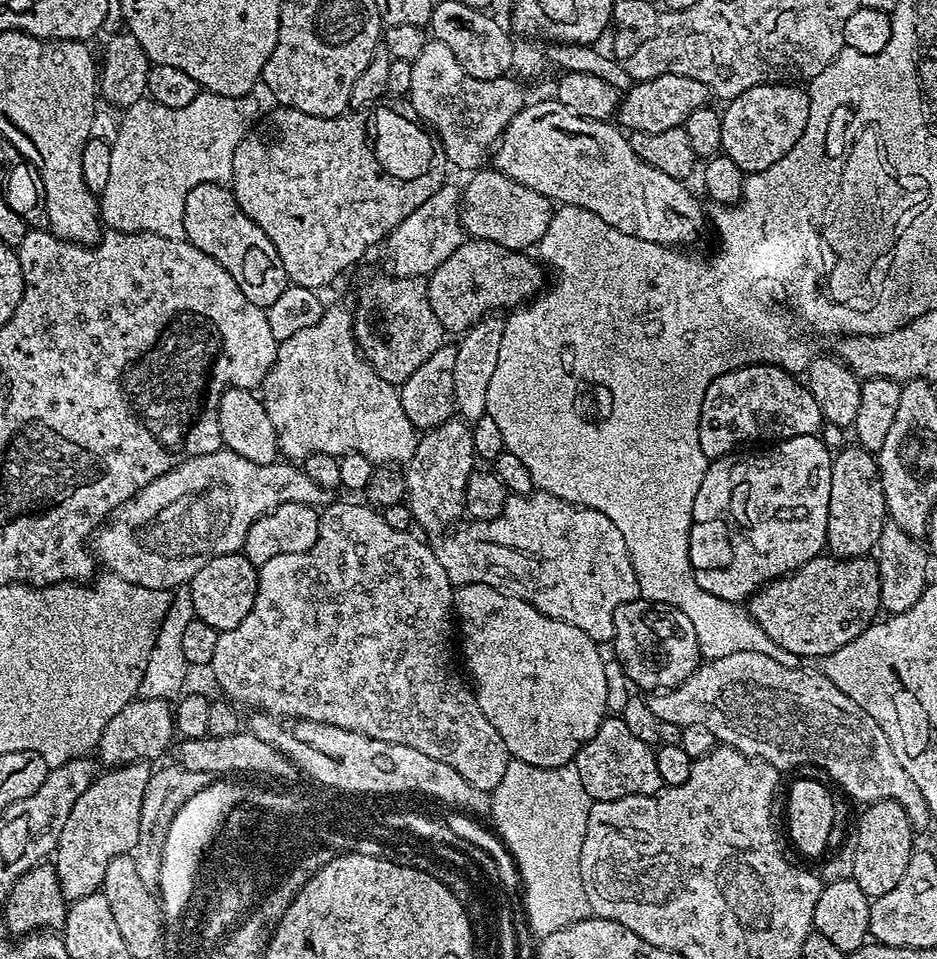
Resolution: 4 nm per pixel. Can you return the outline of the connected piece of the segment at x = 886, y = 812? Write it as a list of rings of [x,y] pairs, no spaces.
[[[875,800],[863,809],[860,821],[854,824],[856,849],[852,852],[850,878],[862,886],[862,894],[875,898],[887,894],[902,878],[914,851],[912,835],[914,829],[906,810],[893,800]]]

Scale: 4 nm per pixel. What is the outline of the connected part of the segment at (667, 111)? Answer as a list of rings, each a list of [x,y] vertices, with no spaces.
[[[662,74],[653,80],[637,80],[629,92],[623,93],[618,113],[618,124],[621,129],[633,132],[650,132],[658,134],[661,130],[682,128],[686,118],[694,110],[709,103],[708,87],[698,78],[686,78],[682,74]]]

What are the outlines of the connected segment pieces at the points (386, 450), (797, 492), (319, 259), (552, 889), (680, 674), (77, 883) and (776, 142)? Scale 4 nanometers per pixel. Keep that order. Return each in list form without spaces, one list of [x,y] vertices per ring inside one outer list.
[[[329,307],[314,326],[306,326],[304,332],[290,334],[290,338],[279,341],[276,360],[262,385],[262,399],[270,422],[274,422],[281,453],[289,461],[303,462],[315,452],[339,457],[357,452],[366,454],[374,466],[404,466],[420,444],[418,429],[406,418],[406,410],[402,410],[397,385],[383,380],[360,353],[352,333],[353,319],[349,309],[347,312],[344,308]]]
[[[819,435],[795,436],[789,440],[777,440],[765,452],[744,452],[719,456],[709,463],[706,474],[702,478],[702,486],[698,486],[698,498],[694,498],[692,511],[692,525],[688,531],[688,560],[692,563],[692,570],[696,574],[698,586],[706,590],[706,594],[714,594],[714,598],[722,598],[733,602],[747,601],[753,592],[758,591],[764,584],[769,584],[780,576],[786,576],[795,568],[801,566],[815,556],[825,551],[828,539],[826,526],[828,525],[828,507],[830,506],[830,474],[832,473],[833,453],[828,452],[826,445],[820,441]]]
[[[381,102],[367,110],[352,110],[334,118],[318,118],[314,114],[302,114],[302,110],[276,106],[269,116],[268,113],[261,115],[258,123],[246,134],[246,138],[242,138],[238,150],[234,150],[234,170],[230,181],[234,198],[246,218],[255,222],[262,234],[266,234],[270,242],[274,242],[274,250],[278,250],[291,283],[303,288],[324,290],[331,280],[338,279],[351,264],[358,263],[367,254],[368,248],[387,238],[402,221],[414,214],[414,210],[418,210],[418,206],[422,206],[422,202],[426,202],[426,198],[430,198],[430,194],[434,194],[446,182],[447,176],[444,175],[450,172],[450,165],[443,146],[434,139],[433,133],[419,119],[411,115],[403,116],[386,105],[387,103]]]
[[[509,759],[506,774],[502,774],[502,782],[498,782],[498,786],[490,793],[491,823],[496,835],[516,859],[522,890],[528,896],[528,905],[523,907],[528,916],[526,923],[537,937],[549,936],[554,930],[562,930],[574,922],[588,919],[590,915],[586,890],[582,886],[580,855],[582,838],[586,838],[586,818],[593,803],[586,794],[586,786],[582,786],[582,778],[578,778],[578,770],[572,764],[543,768],[530,766],[530,762]]]
[[[637,598],[618,606],[618,610],[614,610],[614,634],[616,637],[610,644],[616,647],[615,659],[620,661],[629,685],[636,687],[637,684],[648,694],[680,687],[702,660],[690,618],[669,604]]]
[[[146,760],[111,767],[101,771],[86,794],[74,802],[74,810],[70,810],[66,826],[62,826],[62,838],[58,838],[54,853],[54,867],[69,901],[81,900],[101,891],[110,862],[129,855],[135,849],[138,818],[142,818],[142,798],[153,771],[153,765]]]
[[[792,82],[783,84],[755,84],[750,90],[738,94],[733,100],[727,101],[722,108],[722,152],[723,155],[734,158],[745,174],[761,172],[778,158],[788,155],[788,151],[795,146],[800,135],[808,129],[812,119],[812,101],[809,93],[803,87]]]

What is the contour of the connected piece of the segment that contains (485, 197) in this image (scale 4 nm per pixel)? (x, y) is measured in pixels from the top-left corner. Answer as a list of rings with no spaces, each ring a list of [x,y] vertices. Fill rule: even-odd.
[[[492,166],[471,173],[467,180],[468,185],[462,188],[462,223],[469,237],[493,240],[513,250],[539,245],[546,226],[552,221],[553,201],[538,194],[538,190],[530,190],[503,176]]]

